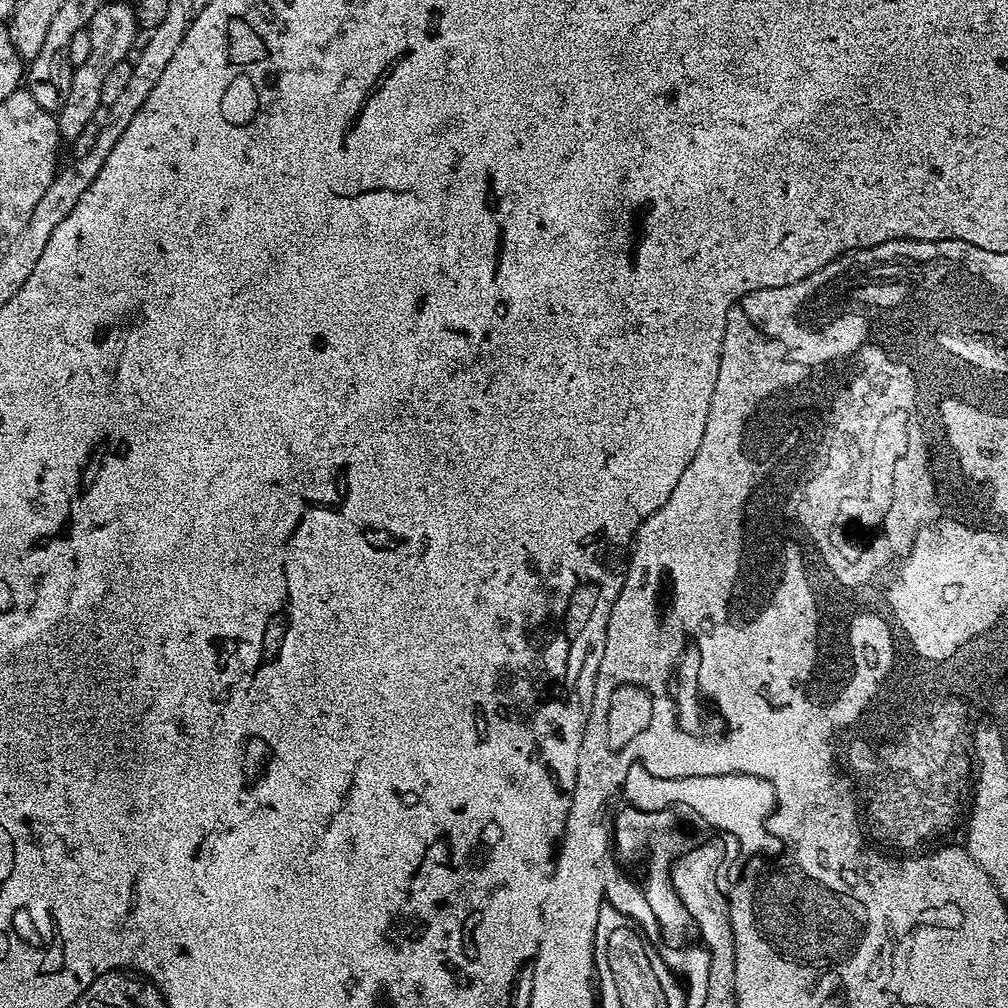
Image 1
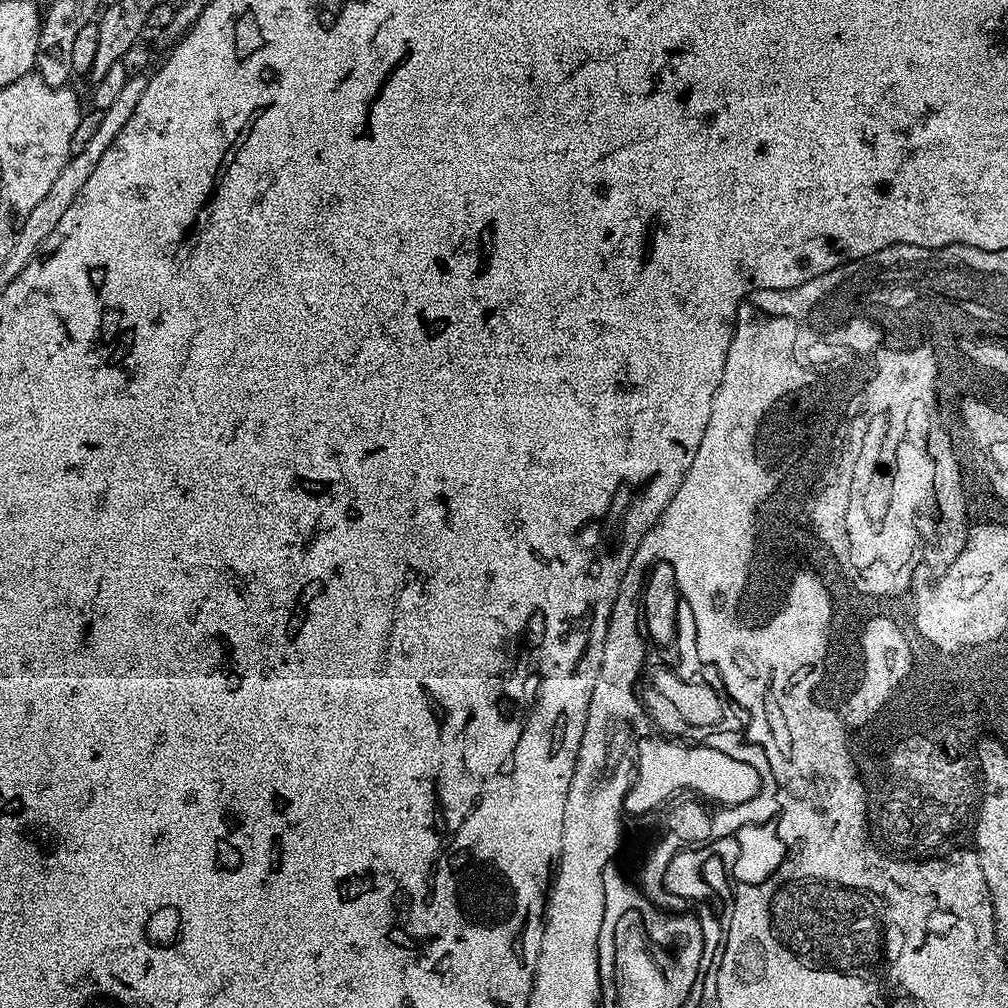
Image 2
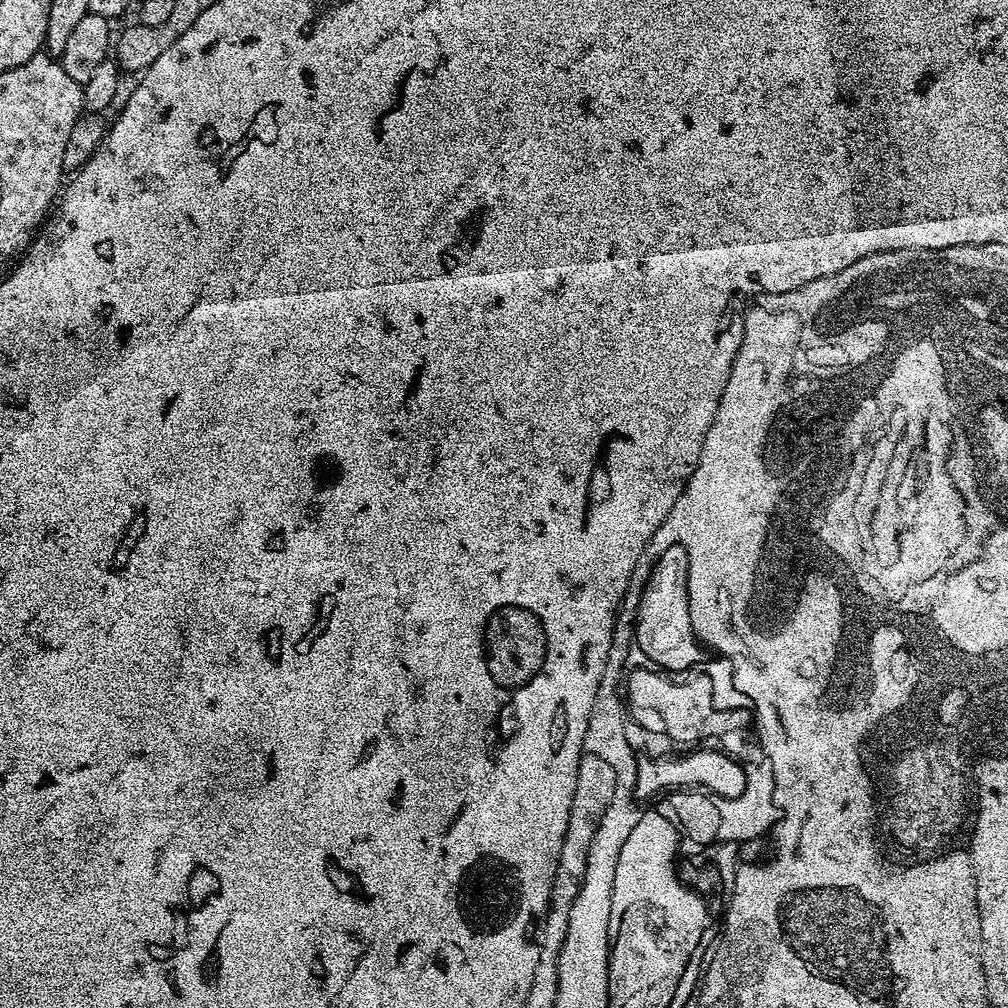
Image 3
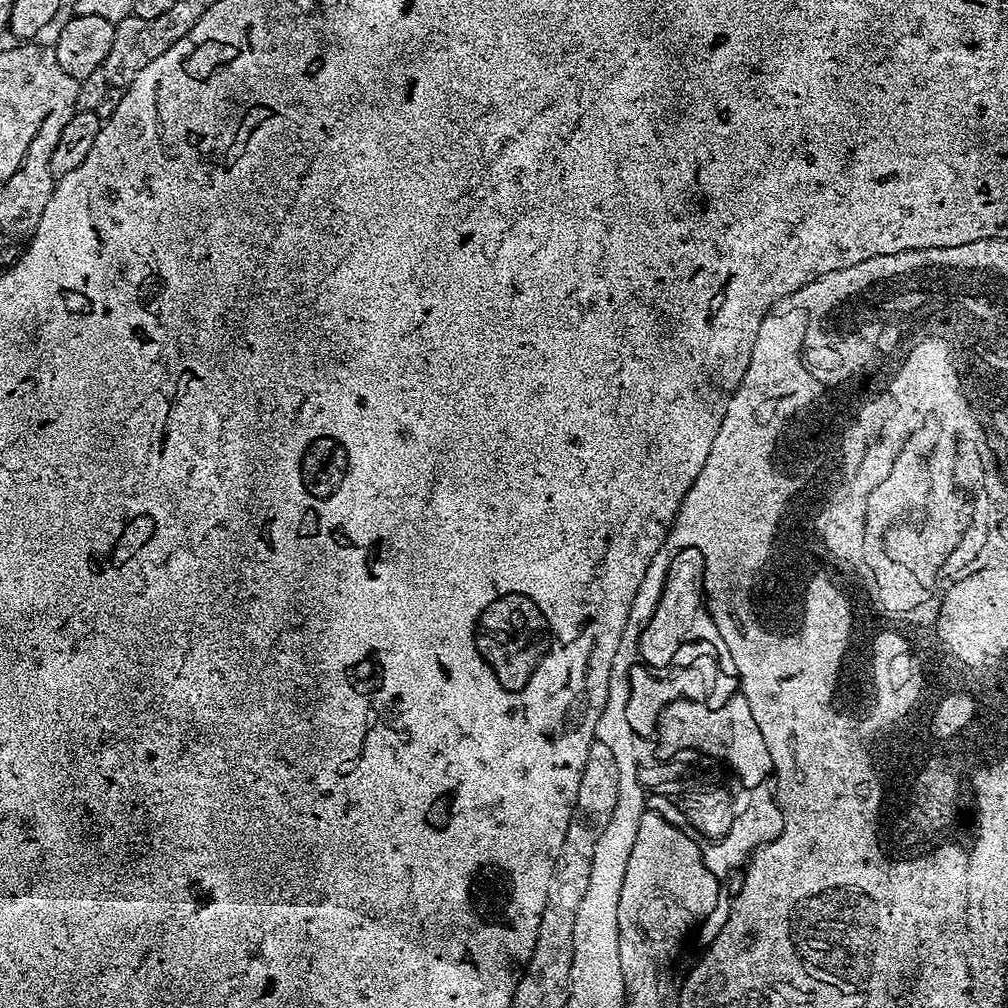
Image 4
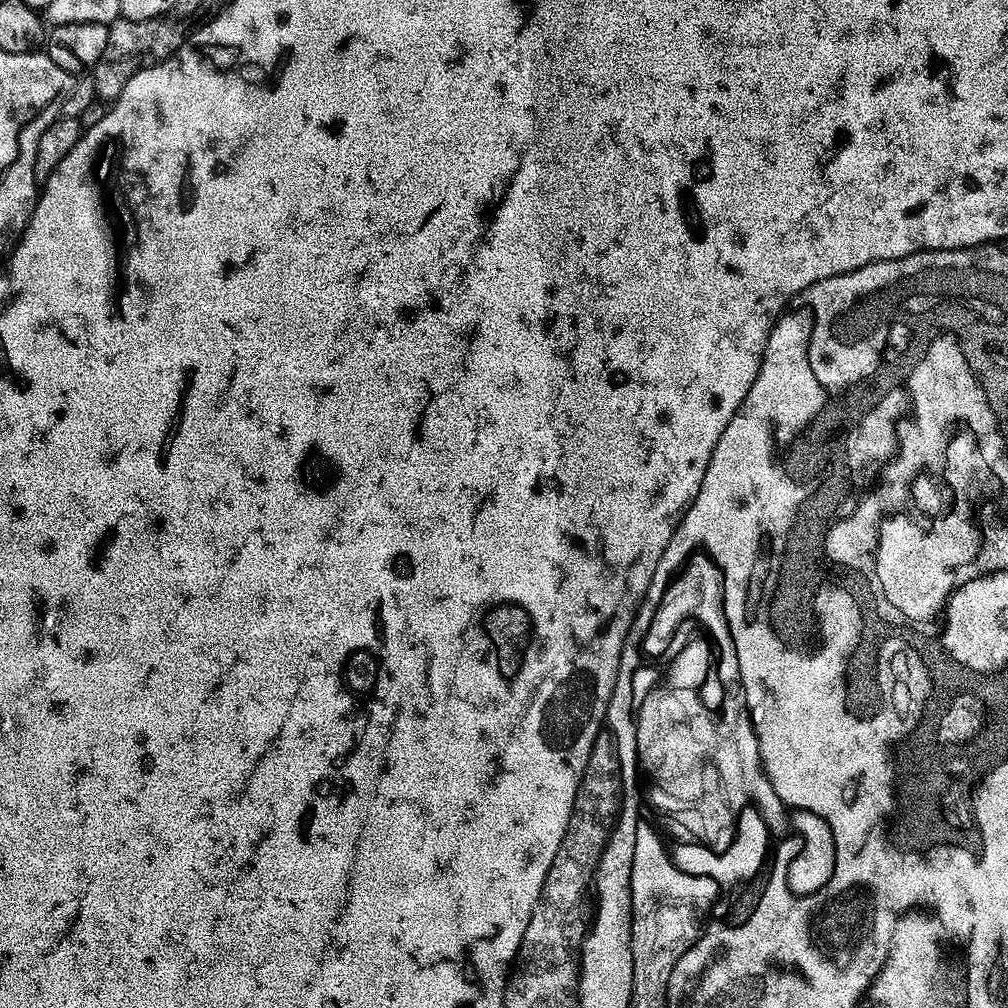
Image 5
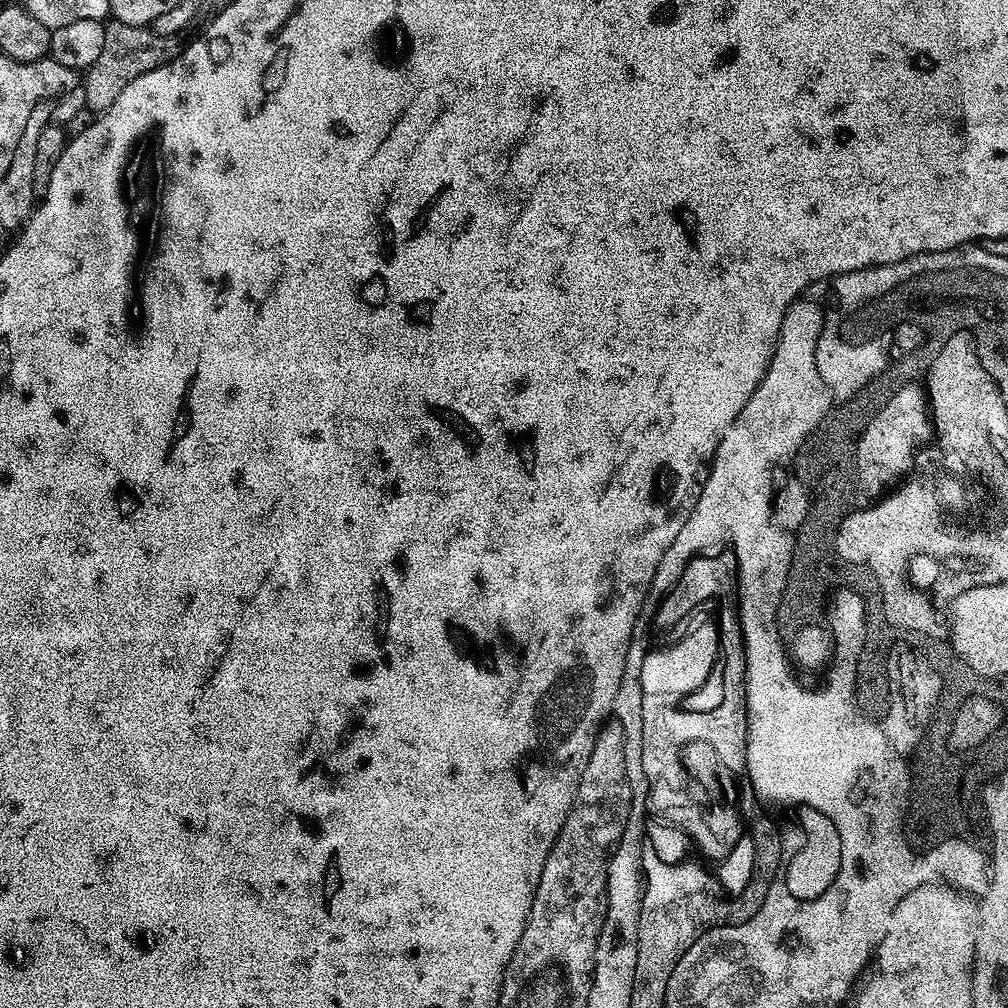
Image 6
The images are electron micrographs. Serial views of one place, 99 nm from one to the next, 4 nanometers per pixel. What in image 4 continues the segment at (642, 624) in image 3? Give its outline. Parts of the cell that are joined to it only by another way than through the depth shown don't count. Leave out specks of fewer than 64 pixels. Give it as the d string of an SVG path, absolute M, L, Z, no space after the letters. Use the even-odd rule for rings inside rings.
M684 546L678 550L674 562L670 562L666 567L669 568L670 574L662 574L662 587L650 608L656 618L650 624L650 628L642 628L642 634L638 634L640 642L636 642L636 654L642 660L668 660L682 638L692 636L710 640L708 634L714 632L714 626L704 616L704 612L696 606L690 606L690 602L698 602L698 598L690 598L690 590L698 590L698 580L694 576L700 576L700 554ZM660 636L666 636L662 646L658 642Z

